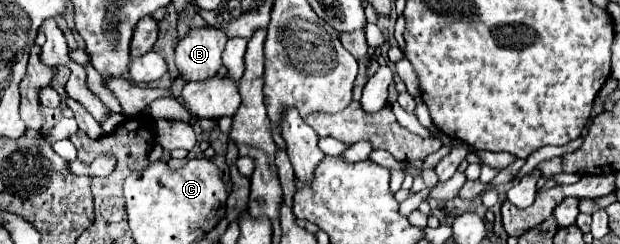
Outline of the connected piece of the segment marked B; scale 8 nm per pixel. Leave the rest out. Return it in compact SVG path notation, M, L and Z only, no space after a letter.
M214 27L190 29L176 45L176 67L186 81L210 79L222 67L220 55L228 37Z

